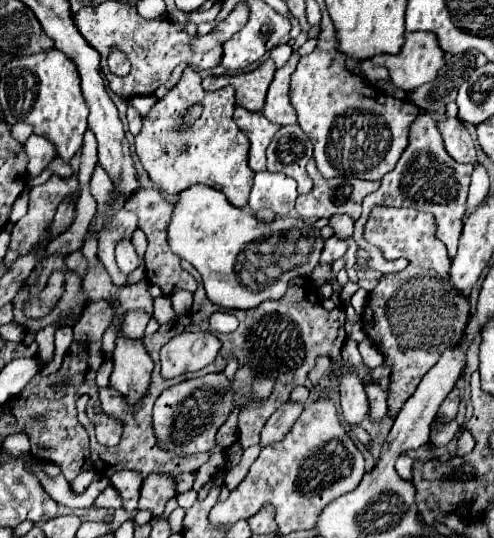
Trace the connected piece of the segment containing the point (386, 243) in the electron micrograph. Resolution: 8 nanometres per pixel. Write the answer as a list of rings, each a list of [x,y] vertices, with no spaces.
[[[384,206],[372,208],[370,218],[364,226],[364,238],[368,240],[368,244],[377,246],[387,260],[399,258],[410,260],[408,268],[404,268],[400,274],[384,274],[380,278],[376,288],[368,294],[368,302],[362,312],[362,328],[366,336],[376,344],[376,348],[384,356],[384,364],[392,370],[390,396],[388,396],[388,408],[392,414],[398,414],[402,404],[414,394],[416,382],[420,382],[422,376],[436,364],[440,354],[462,340],[462,332],[470,316],[468,300],[462,298],[456,292],[456,288],[448,282],[450,258],[444,244],[434,236],[434,230],[436,230],[434,216],[428,212],[420,212],[414,208],[384,208]]]

